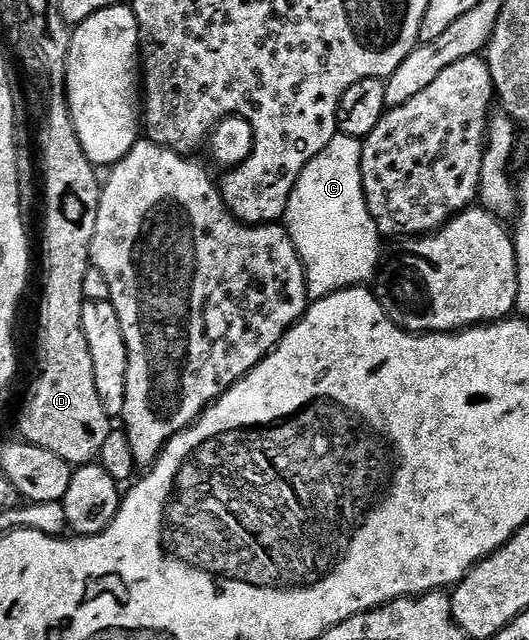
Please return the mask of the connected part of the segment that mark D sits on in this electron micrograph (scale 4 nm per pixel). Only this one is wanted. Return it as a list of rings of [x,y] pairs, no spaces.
[[[44,113],[50,121],[50,133],[41,130],[40,141],[42,142],[42,160],[40,161],[41,172],[50,169],[50,198],[44,201],[46,208],[46,226],[42,229],[42,306],[38,309],[38,378],[34,381],[34,386],[30,389],[30,398],[22,405],[22,414],[18,417],[18,429],[21,440],[28,445],[36,447],[44,447],[44,451],[52,451],[52,455],[60,455],[60,459],[64,459],[72,467],[79,465],[88,465],[95,460],[94,457],[106,445],[106,440],[110,437],[110,425],[112,418],[104,411],[104,406],[100,403],[100,394],[96,392],[96,374],[92,372],[92,351],[88,351],[88,339],[84,339],[84,323],[82,322],[82,306],[86,301],[84,295],[84,277],[92,266],[90,260],[90,248],[92,247],[92,239],[96,231],[96,215],[98,214],[98,200],[102,194],[100,188],[100,177],[96,174],[95,166],[84,155],[84,147],[80,147],[80,139],[78,137],[70,137],[70,133],[66,133],[66,129],[62,129],[62,121],[58,121],[58,113]]]

